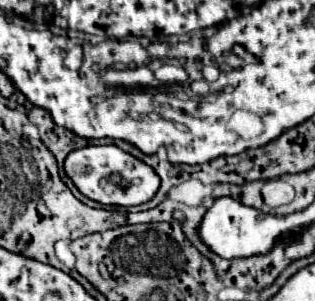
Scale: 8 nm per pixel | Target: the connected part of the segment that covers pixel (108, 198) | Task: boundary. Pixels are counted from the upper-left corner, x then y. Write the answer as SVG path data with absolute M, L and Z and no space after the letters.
M89 145L83 149L75 149L65 159L65 173L73 179L73 183L85 197L103 205L141 205L155 197L161 185L159 175L147 163L139 161L131 153L125 153L117 145Z

